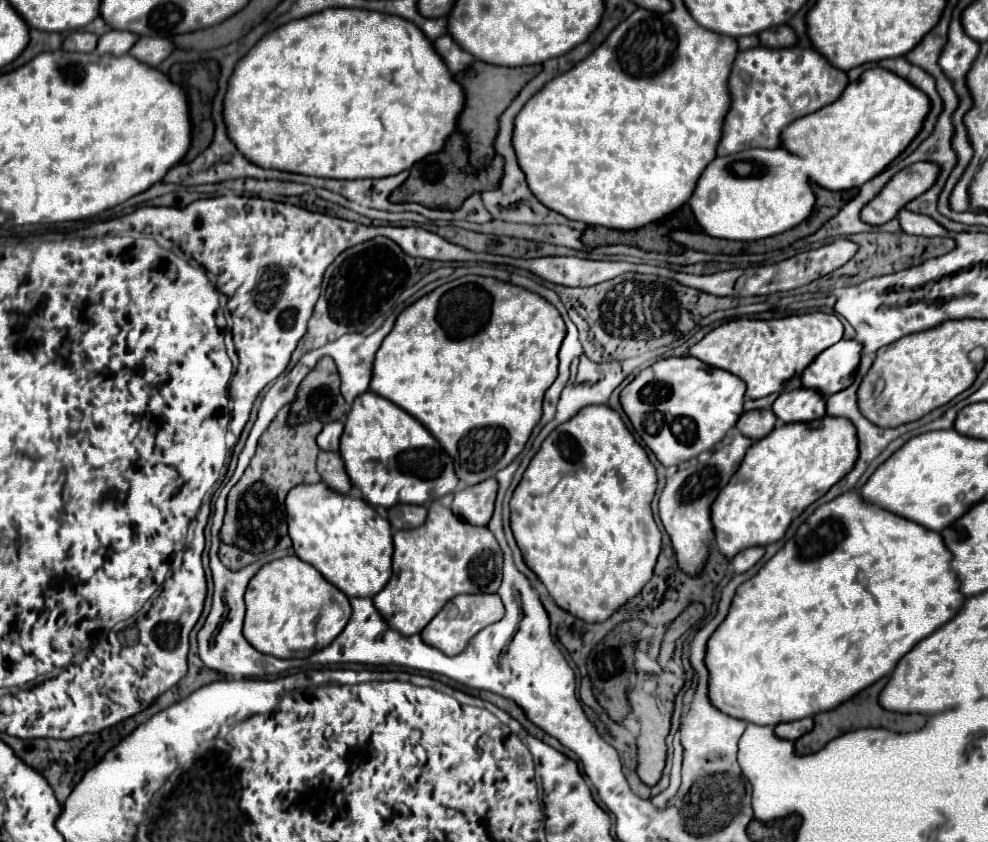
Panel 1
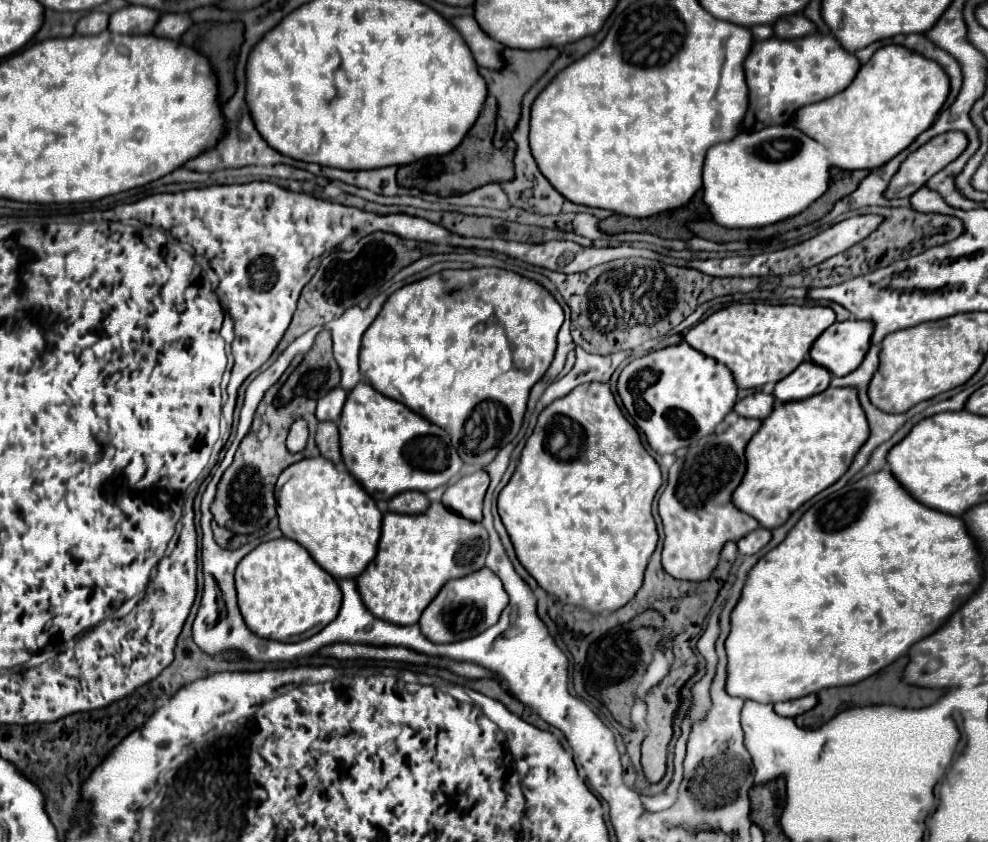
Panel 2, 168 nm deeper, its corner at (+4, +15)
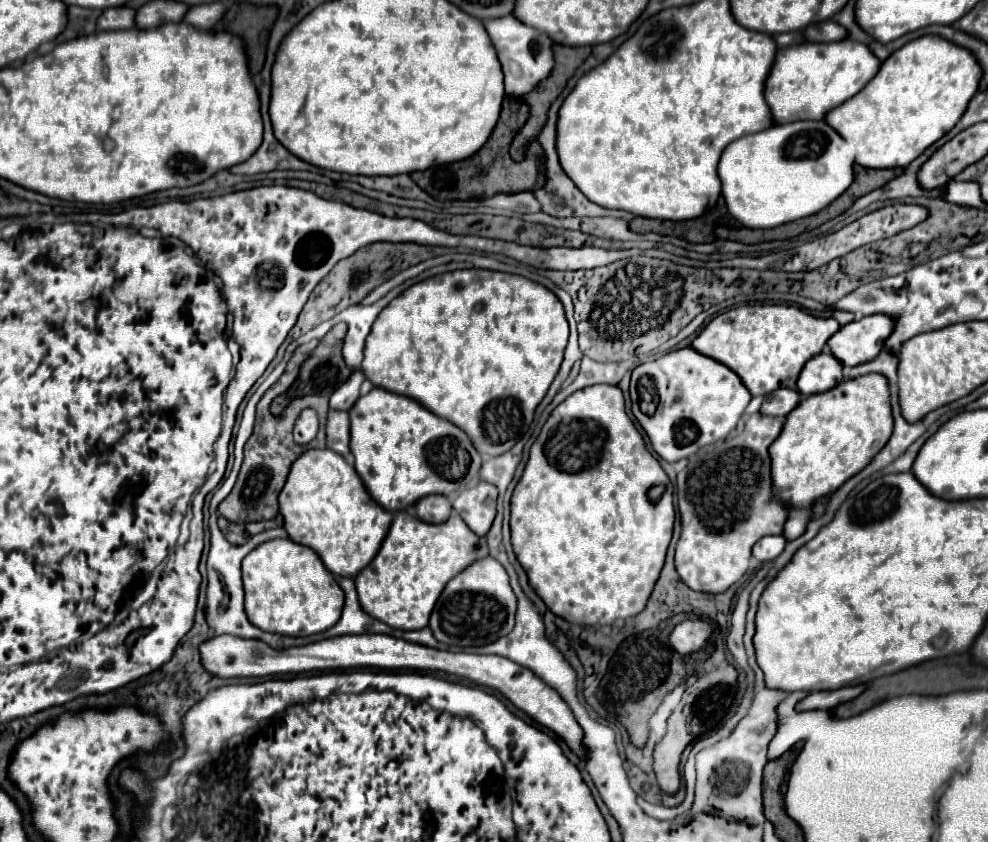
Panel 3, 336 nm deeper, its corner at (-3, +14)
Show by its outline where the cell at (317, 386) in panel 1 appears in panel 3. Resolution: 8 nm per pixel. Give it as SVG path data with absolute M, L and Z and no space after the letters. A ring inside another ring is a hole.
M338 323L322 337L312 355L302 363L300 375L288 391L290 397L330 395L352 375L352 369L344 363L340 353L344 335L346 325Z

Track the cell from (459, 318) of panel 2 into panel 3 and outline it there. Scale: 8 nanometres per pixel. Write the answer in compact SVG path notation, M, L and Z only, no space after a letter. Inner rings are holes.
M488 269L450 271L414 283L388 303L368 335L362 373L376 387L410 397L464 429L476 451L488 459L510 451L528 431L534 409L562 365L568 333L562 301L544 285Z

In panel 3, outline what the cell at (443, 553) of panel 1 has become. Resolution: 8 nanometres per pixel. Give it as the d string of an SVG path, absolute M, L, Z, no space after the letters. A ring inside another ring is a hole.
M398 511L378 555L354 579L360 605L368 615L394 629L424 629L444 585L472 565L472 561L488 555L486 537L472 533L458 513L452 513L440 525L432 525L408 511Z

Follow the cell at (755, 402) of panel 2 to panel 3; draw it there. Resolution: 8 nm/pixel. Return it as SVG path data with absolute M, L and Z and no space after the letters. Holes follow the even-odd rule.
M778 389L764 397L760 413L764 415L788 415L800 401L800 393L796 389Z

